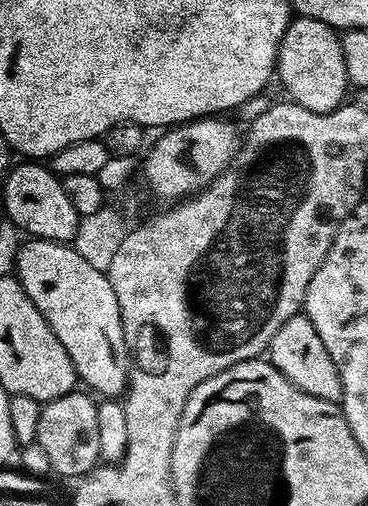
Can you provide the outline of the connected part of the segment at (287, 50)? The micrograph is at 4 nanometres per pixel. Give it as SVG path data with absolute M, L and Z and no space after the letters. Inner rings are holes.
M302 17L292 18L279 42L279 58L277 60L277 83L287 90L286 98L305 109L313 109L313 113L329 113L342 107L348 98L349 84L345 73L345 53L341 53L341 35L336 28L325 25L325 21L313 21Z

